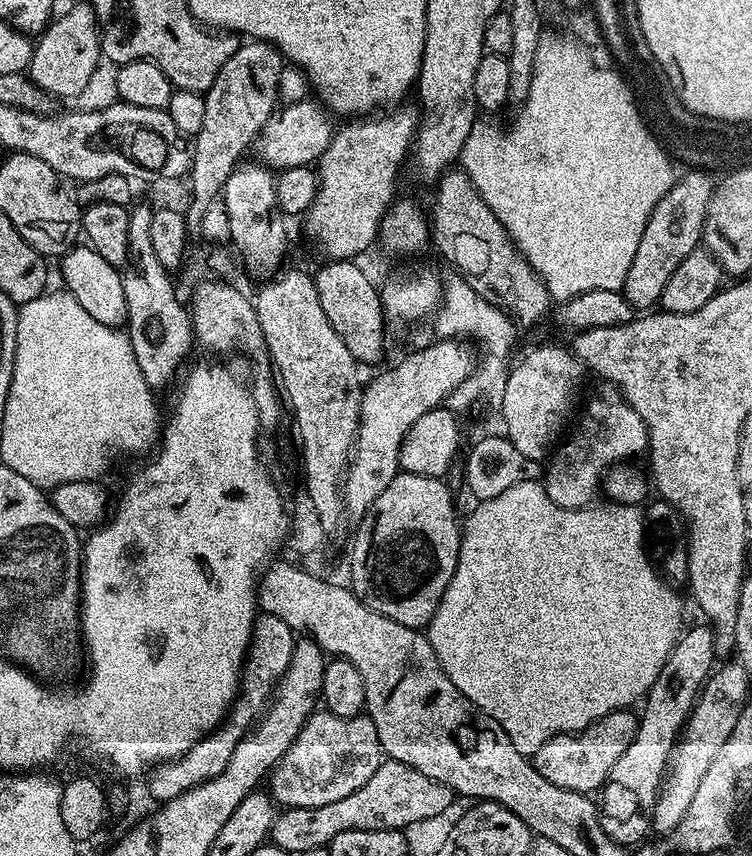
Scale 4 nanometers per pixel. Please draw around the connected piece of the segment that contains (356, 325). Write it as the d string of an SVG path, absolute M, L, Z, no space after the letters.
M328 260L314 272L318 299L330 326L338 330L338 338L346 342L346 350L364 366L376 364L384 356L384 307L380 301L377 285L352 260Z

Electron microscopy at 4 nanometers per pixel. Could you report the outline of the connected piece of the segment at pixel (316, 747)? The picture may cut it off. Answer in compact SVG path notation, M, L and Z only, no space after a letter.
M316 710L302 726L290 750L272 769L270 795L284 808L326 806L326 802L338 802L338 798L346 798L346 794L366 786L380 763L382 753L371 716L361 714L347 720L327 710Z

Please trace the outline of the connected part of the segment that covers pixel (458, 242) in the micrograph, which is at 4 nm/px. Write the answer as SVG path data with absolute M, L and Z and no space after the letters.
M449 170L440 177L435 188L436 197L432 200L432 212L430 208L430 240L434 248L436 244L437 250L444 255L445 262L459 272L460 277L470 286L470 290L474 290L482 298L508 313L517 325L538 323L547 314L548 307L550 312L554 301L548 295L542 278L516 249L516 243L508 236L502 222L498 222L490 206L486 206L467 174L462 170Z

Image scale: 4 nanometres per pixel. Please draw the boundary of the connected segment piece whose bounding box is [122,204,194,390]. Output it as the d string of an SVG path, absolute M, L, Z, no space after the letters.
M131 205L130 246L128 247L128 263L122 269L128 318L126 331L130 338L130 346L134 346L134 358L138 358L138 370L142 370L142 378L153 390L160 390L171 382L172 376L179 377L180 363L192 352L194 335L192 318L189 309L180 301L176 288L172 285L169 269L158 262L158 254L154 254L154 245L150 239L150 218L153 205Z

